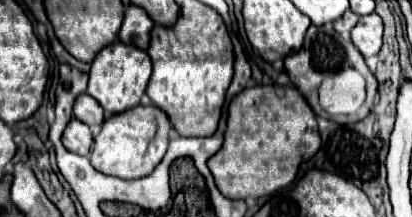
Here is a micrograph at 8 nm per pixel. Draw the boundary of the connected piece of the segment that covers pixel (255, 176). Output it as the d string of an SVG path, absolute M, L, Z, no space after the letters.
M293 85L247 87L231 99L223 147L209 159L209 169L219 191L229 199L271 195L297 177L303 161L309 161L321 147L317 119L301 91Z

